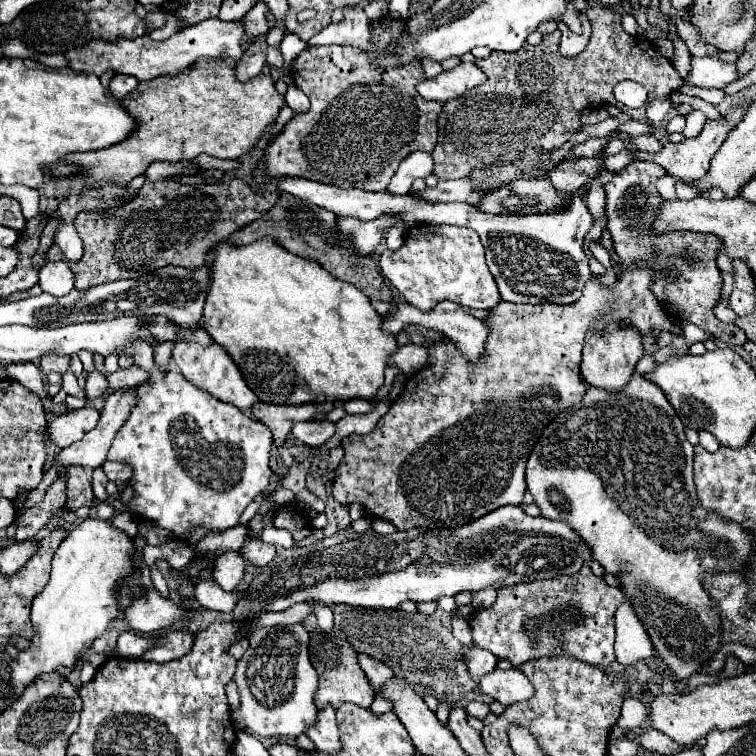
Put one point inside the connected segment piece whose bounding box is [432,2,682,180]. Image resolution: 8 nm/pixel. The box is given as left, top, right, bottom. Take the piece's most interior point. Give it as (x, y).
(533, 97)

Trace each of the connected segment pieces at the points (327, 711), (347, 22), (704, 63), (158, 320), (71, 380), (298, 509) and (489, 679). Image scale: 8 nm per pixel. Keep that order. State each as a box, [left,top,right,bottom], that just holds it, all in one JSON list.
[[306,706,340,754],[308,8,376,52],[684,56,736,88],[148,316,176,342],[62,372,86,398],[272,502,312,542],[480,670,534,706]]

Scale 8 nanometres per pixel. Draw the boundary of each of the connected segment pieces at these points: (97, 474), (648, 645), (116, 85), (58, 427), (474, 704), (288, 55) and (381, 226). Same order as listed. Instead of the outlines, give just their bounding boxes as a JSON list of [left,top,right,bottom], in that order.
[[92,468,108,500],[616,602,654,664],[110,74,138,100],[48,406,100,448],[466,700,490,720],[277,34,307,75],[340,214,408,256]]

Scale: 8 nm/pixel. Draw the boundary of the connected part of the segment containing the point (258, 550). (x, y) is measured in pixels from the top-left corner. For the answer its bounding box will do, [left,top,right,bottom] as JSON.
[240,532,276,566]

